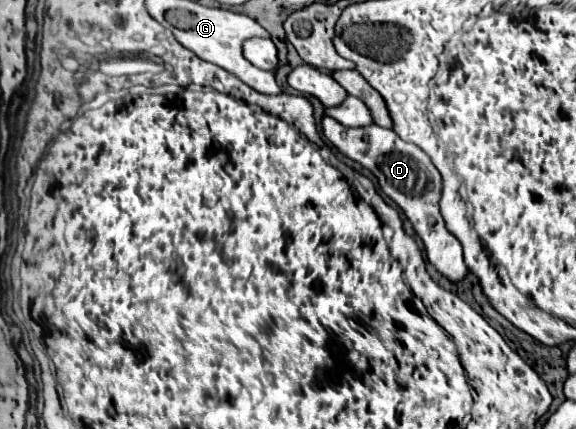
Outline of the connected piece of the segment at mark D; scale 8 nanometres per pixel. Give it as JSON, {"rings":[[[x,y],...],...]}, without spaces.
{"rings":[[[324,117],[322,129],[324,129],[326,139],[340,153],[364,165],[366,169],[370,169],[380,181],[382,191],[404,209],[406,217],[412,221],[416,233],[424,241],[428,261],[452,283],[464,281],[470,269],[464,261],[460,241],[454,235],[450,235],[450,231],[446,229],[442,221],[442,213],[438,207],[438,199],[442,197],[442,175],[438,173],[430,157],[426,157],[426,153],[422,153],[422,149],[418,149],[414,143],[402,141],[392,129],[382,129],[378,125],[352,129],[352,127],[338,125],[338,121],[334,121],[332,117]]]}

